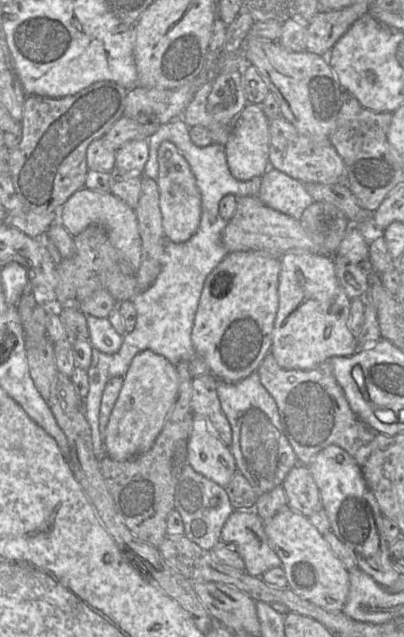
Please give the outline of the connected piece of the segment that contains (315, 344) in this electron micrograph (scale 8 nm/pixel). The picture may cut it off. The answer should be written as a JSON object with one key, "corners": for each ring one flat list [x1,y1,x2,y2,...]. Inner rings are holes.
{"corners":[[286,253,279,259,279,306,270,349,277,364,289,370,309,370,329,358,353,355,358,344,347,326,351,299,339,283,333,255]]}

